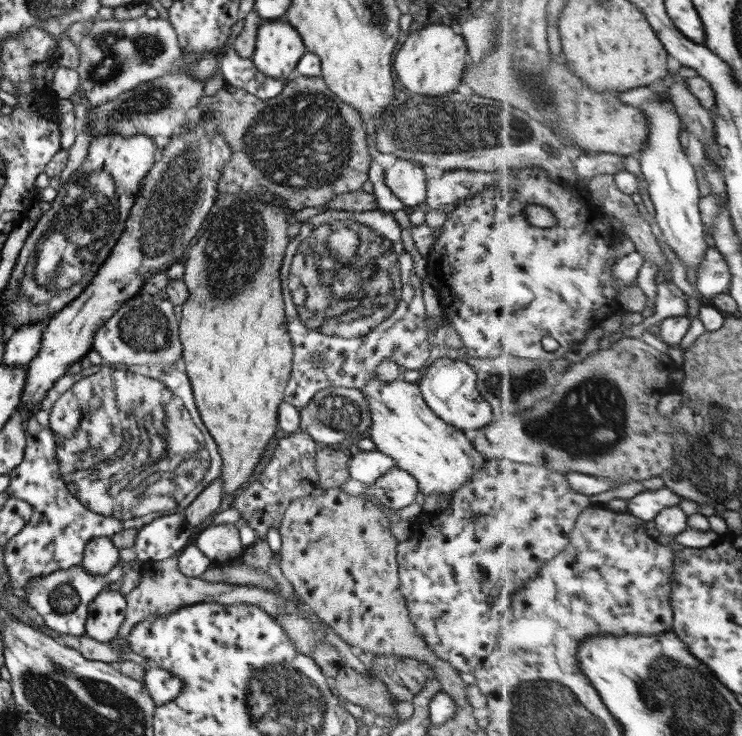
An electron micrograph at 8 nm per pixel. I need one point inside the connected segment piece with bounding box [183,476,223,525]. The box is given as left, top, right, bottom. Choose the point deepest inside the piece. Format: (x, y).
(204, 505)

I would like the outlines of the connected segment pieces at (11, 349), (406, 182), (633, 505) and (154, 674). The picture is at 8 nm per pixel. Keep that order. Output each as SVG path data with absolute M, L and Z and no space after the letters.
M43 320L43 322L33 322L33 324L19 326L15 329L5 341L5 349L1 353L1 364L29 368L29 361L39 350L41 333L43 333L45 324L46 321Z
M397 158L383 174L383 183L406 210L414 209L426 200L425 182L422 168L401 158Z
M667 486L654 491L643 491L629 499L628 512L645 521L655 520L663 509L679 505L679 497L679 494Z
M157 667L147 668L141 682L156 708L170 704L178 696L182 686L173 674Z

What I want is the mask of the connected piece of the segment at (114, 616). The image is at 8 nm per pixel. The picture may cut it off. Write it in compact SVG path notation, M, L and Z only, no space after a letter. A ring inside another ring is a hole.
M115 587L101 590L88 604L84 634L96 642L107 643L119 631L126 612L126 599Z

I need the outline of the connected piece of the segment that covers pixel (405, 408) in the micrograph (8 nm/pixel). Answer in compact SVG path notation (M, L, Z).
M377 376L369 378L363 388L359 388L365 397L365 405L370 412L371 426L365 436L375 444L375 450L391 457L397 468L404 470L415 478L419 492L424 495L447 496L451 494L473 476L473 472L481 470L486 458L473 448L471 441L466 437L465 432L456 429L453 425L442 422L432 410L429 410L417 384L405 382L402 378L393 382L379 382Z

